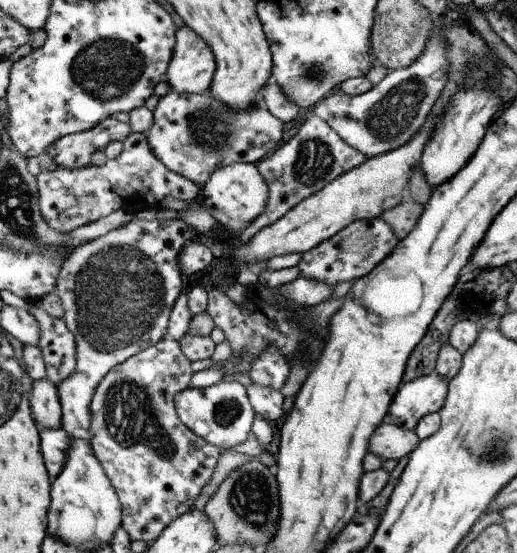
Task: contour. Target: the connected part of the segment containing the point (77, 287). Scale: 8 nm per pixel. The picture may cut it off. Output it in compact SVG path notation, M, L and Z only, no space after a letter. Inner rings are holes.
M135 215L126 225L119 227L106 233L106 235L97 237L96 239L87 241L86 244L80 244L74 248L63 261L62 271L59 273L57 284L55 285L55 291L59 295L62 307L64 308L63 322L66 327L74 334L76 344L76 369L69 376L67 380L57 387L59 398L61 401L61 427L68 432L71 438L84 440L91 443L91 439L94 434L91 432L91 401L94 397L100 383L102 383L104 376L115 368L117 365L124 363L129 357L135 356L137 353L143 351L148 347L152 347L159 343L164 338L166 333L166 320L169 319L172 306L182 291L182 284L184 275L181 273L180 266L178 265L178 252L183 249L184 243L188 239L192 239L195 236L195 232L191 227L187 225L184 220L172 218L171 220L157 220L157 219L142 219Z

